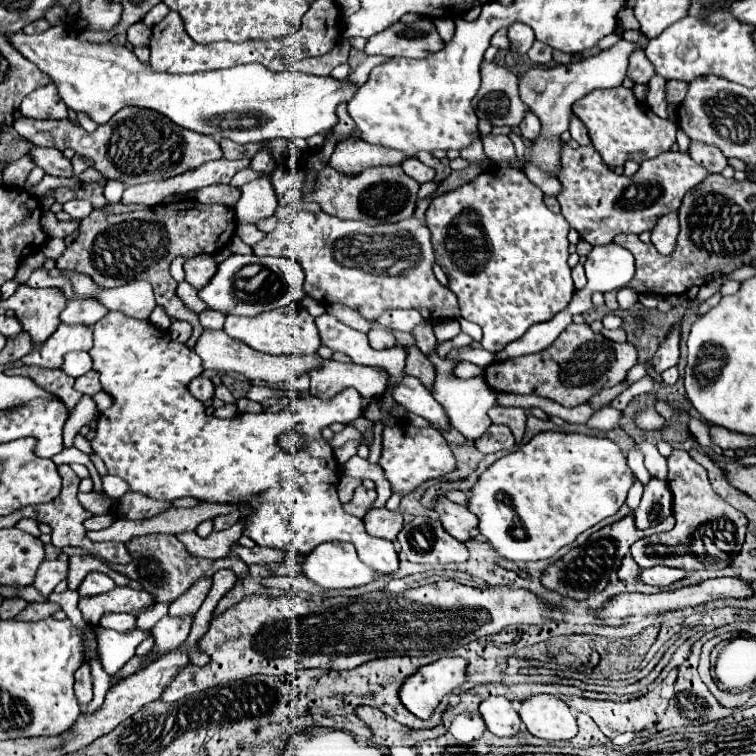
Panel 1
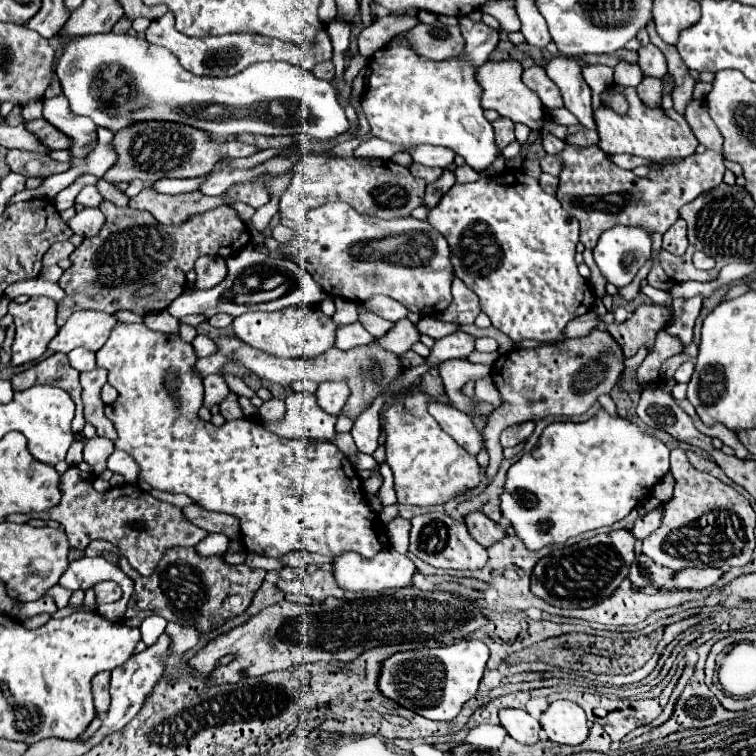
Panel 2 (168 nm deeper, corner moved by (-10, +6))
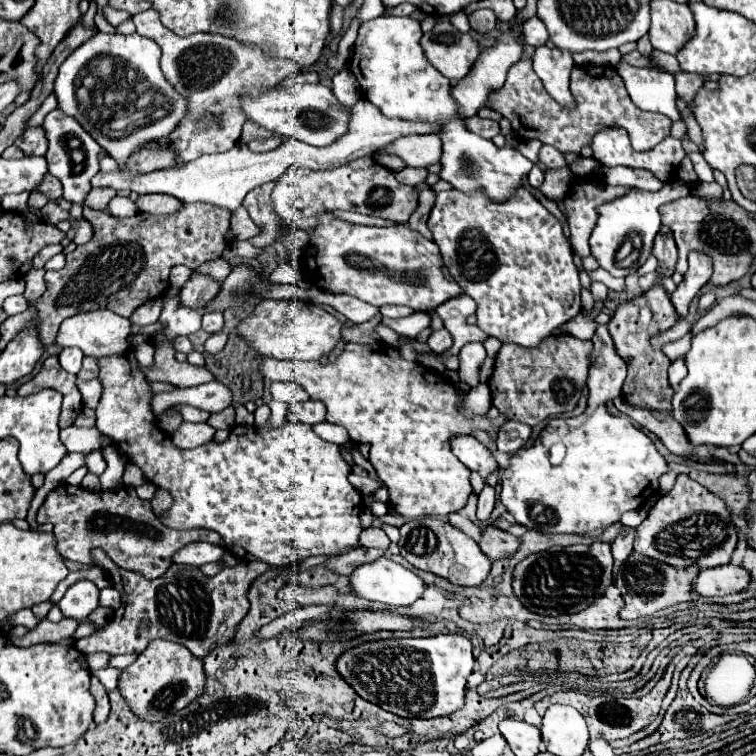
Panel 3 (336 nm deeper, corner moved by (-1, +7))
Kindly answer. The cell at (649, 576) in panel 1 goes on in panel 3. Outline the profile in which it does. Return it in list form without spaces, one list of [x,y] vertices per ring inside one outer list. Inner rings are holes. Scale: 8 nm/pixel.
[[[721,565],[715,569],[703,569],[695,581],[695,591],[699,595],[731,595],[741,593],[749,587],[751,577],[743,567],[735,565]]]

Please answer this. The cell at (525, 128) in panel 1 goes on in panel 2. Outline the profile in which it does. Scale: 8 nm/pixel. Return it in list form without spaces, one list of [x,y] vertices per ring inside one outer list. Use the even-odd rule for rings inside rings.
[[[542,134],[542,146],[548,154],[554,154],[556,150],[560,150],[560,146],[564,146],[564,142],[554,134]]]

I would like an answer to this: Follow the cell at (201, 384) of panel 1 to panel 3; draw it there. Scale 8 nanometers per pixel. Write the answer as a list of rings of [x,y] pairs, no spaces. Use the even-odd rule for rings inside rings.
[[[211,381],[211,383],[187,387],[187,389],[173,389],[169,393],[157,393],[151,399],[151,411],[153,411],[153,415],[161,415],[171,405],[187,403],[187,405],[199,407],[207,413],[219,413],[225,407],[229,407],[231,401],[233,401],[231,391],[223,383]]]

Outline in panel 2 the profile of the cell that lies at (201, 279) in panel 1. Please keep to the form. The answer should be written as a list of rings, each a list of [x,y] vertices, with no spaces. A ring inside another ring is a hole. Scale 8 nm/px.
[[[200,256],[196,260],[196,288],[206,290],[212,288],[216,284],[220,284],[220,280],[226,278],[226,262],[222,256]]]

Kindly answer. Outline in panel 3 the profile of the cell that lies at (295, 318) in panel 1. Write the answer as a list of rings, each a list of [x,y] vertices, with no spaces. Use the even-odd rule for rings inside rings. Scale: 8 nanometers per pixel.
[[[265,299],[257,305],[255,313],[239,323],[239,333],[249,339],[249,343],[263,355],[275,359],[295,359],[295,361],[319,361],[323,355],[335,349],[341,339],[341,323],[337,317],[327,313],[317,305],[307,305],[305,301],[273,301]]]

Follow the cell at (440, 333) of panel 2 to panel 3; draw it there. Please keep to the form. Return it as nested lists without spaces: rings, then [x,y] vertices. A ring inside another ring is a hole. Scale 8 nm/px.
[[[415,313],[415,315],[403,317],[403,319],[383,317],[381,323],[387,325],[387,327],[391,327],[393,331],[397,331],[403,337],[417,337],[431,323],[431,317],[427,313]]]

